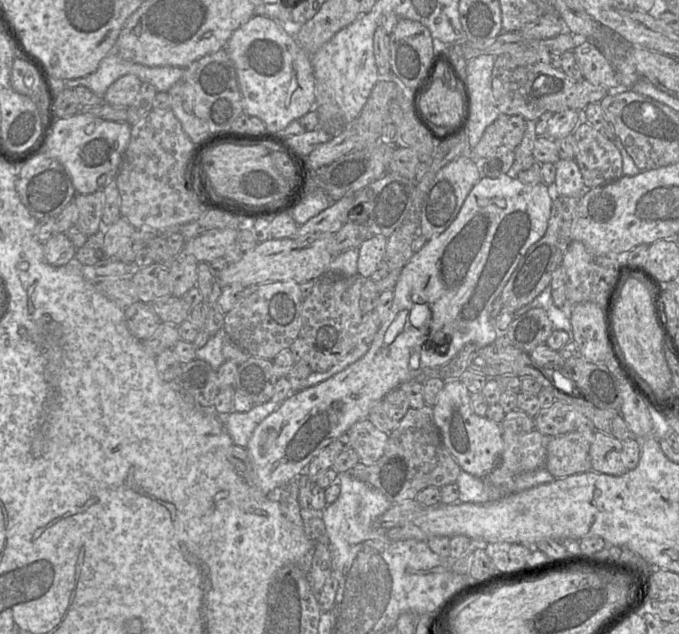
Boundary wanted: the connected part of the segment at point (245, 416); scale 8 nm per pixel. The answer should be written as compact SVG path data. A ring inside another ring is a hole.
M270 400L263 404L254 405L247 412L233 411L226 415L214 412L213 414L217 415L233 443L246 447L258 424L277 410L280 405L280 403Z

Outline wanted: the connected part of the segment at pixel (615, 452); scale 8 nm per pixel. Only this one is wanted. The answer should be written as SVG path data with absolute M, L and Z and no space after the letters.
M595 431L589 449L591 470L619 476L627 470L621 459L622 441L601 431Z

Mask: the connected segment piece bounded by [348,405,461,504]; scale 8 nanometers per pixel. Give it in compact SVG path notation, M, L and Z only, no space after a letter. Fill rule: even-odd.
M432 406L410 408L399 426L390 433L383 456L372 465L357 464L348 473L380 491L392 504L416 499L423 489L453 484L461 468L450 454L434 421Z

